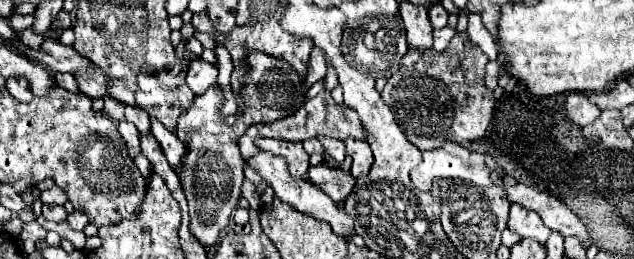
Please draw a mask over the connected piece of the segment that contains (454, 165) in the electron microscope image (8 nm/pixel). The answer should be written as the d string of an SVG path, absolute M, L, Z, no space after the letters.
M444 144L442 148L428 150L422 156L424 156L424 166L412 170L412 174L410 174L414 186L422 192L430 192L432 180L436 180L436 178L460 178L460 180L468 180L468 182L474 182L476 186L486 188L486 186L492 186L492 174L498 174L500 178L506 176L506 172L490 156L470 152L470 150L462 148L460 144Z

